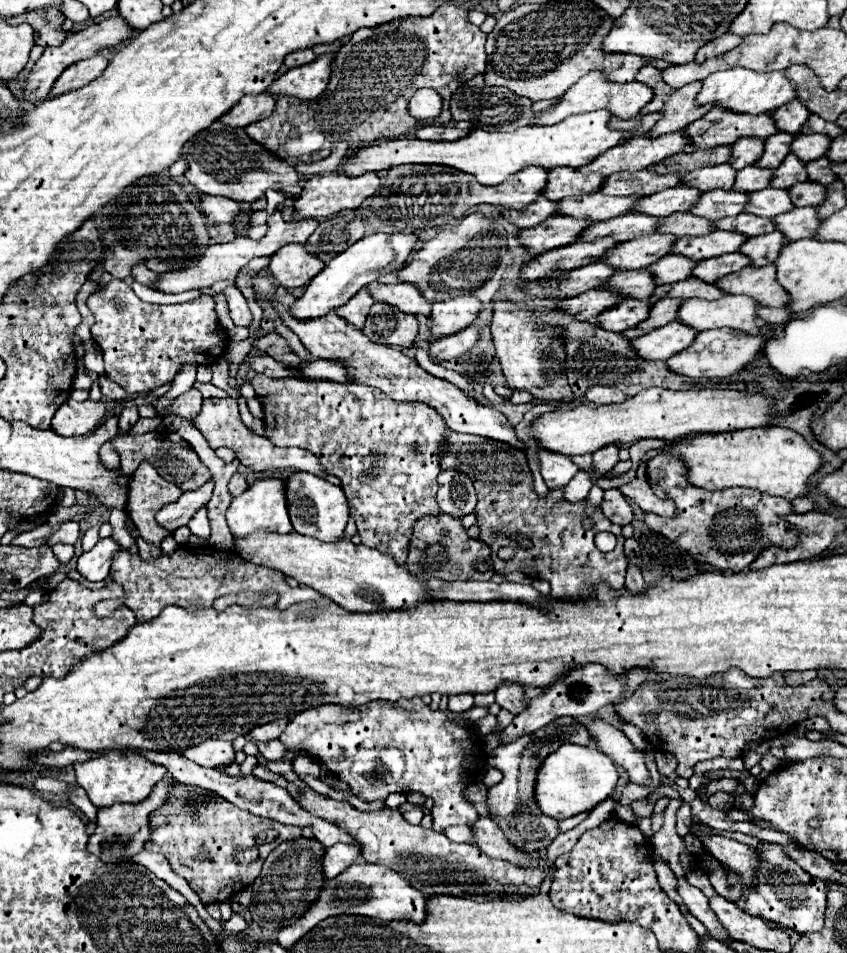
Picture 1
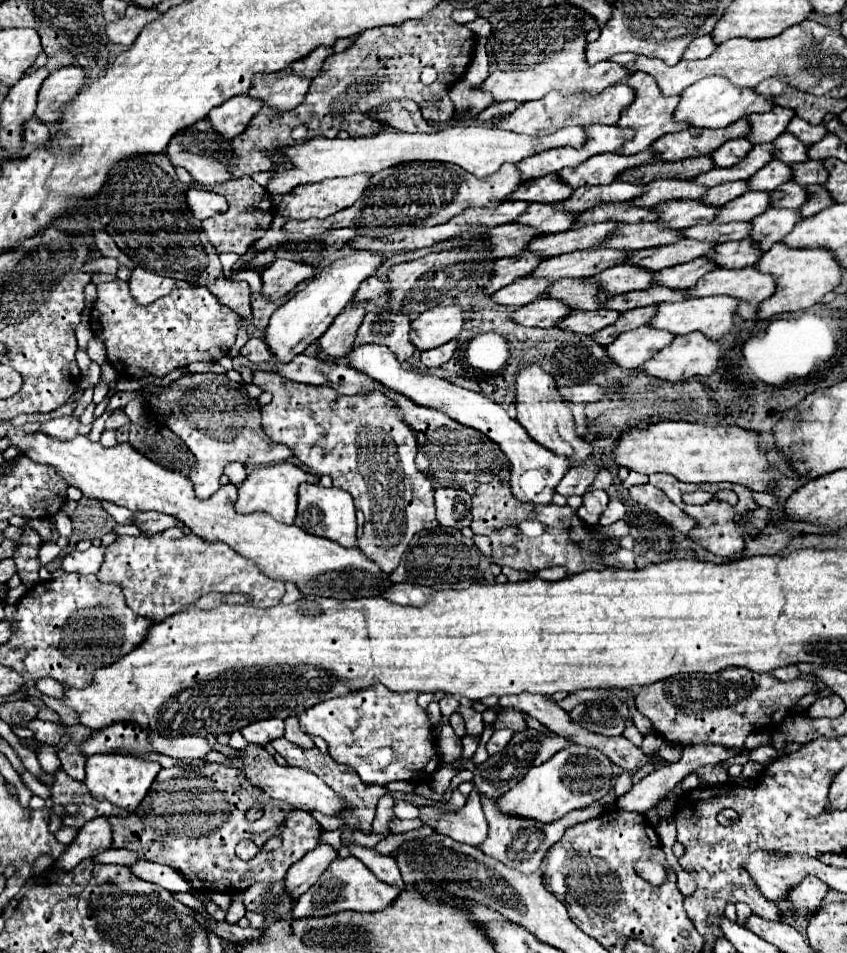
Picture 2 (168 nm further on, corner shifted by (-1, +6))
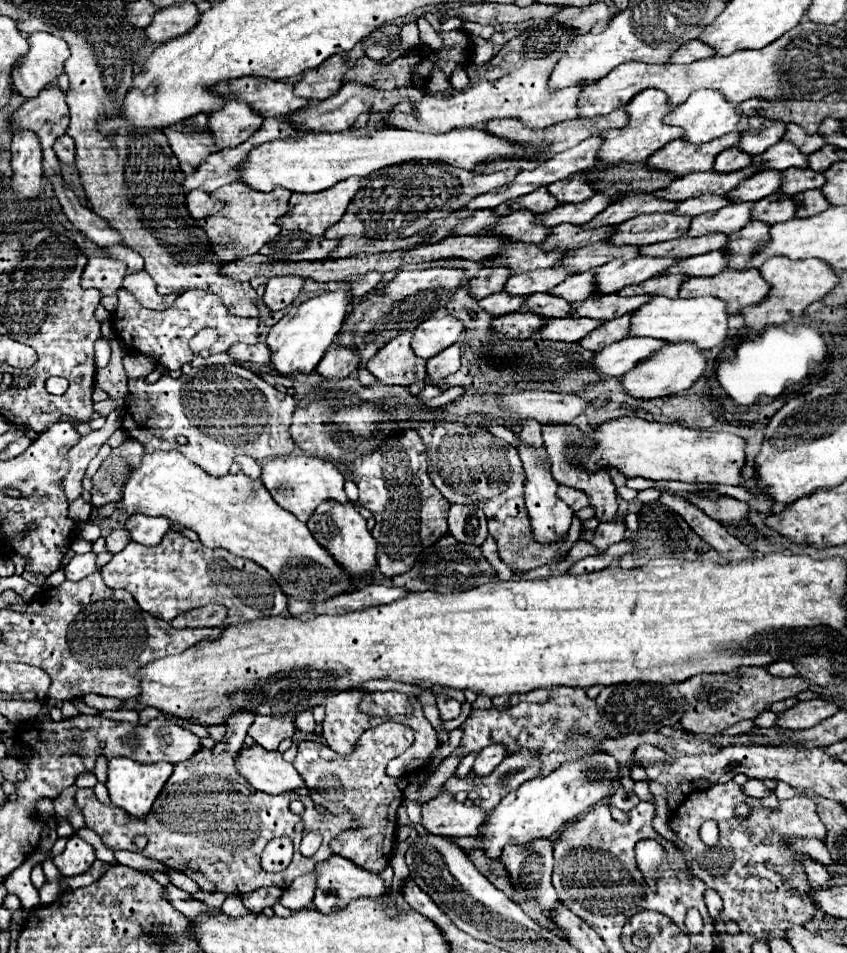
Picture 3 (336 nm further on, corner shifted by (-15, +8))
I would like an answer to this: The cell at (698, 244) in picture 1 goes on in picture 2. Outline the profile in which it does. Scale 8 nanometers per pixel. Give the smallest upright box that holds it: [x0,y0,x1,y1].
[629,238,715,270]

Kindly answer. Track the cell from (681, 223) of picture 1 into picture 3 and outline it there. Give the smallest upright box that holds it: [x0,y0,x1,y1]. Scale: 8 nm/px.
[559,242,639,274]

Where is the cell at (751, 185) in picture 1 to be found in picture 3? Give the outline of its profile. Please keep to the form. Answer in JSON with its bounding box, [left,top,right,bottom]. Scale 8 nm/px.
[675,194,729,216]

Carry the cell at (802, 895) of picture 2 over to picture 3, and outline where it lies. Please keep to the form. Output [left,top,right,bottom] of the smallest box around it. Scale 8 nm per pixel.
[801,856,831,885]

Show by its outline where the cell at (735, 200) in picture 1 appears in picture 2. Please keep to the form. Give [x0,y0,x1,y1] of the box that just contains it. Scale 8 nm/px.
[655,200,721,230]

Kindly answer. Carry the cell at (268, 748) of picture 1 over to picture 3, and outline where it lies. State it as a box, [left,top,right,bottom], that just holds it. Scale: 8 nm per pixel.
[293,722,411,874]

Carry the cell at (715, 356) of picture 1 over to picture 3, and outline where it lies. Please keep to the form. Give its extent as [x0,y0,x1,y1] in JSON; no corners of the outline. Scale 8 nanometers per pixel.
[623,344,705,400]

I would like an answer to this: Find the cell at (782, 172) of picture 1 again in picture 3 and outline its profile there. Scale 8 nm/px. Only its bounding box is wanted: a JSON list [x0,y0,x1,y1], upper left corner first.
[725,170,779,202]

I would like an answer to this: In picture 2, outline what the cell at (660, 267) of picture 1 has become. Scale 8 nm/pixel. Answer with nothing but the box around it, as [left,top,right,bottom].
[595,264,657,296]

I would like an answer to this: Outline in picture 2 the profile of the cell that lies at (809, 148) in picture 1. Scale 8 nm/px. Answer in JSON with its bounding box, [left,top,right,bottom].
[773,132,809,164]

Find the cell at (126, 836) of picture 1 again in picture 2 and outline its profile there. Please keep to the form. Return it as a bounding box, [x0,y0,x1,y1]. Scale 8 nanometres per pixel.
[59,816,113,870]

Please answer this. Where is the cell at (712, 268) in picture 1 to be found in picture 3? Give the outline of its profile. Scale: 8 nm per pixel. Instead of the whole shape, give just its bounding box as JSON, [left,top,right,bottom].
[617,274,687,298]

